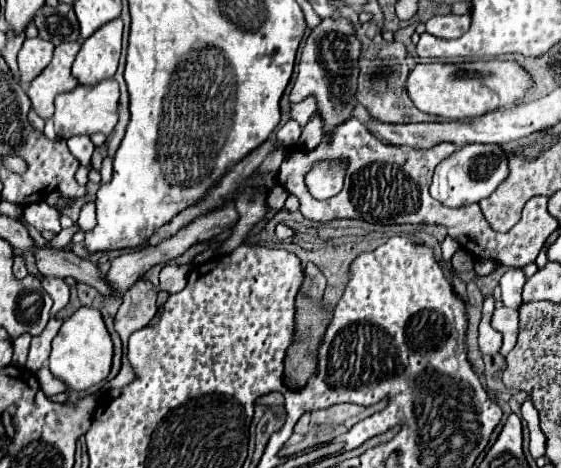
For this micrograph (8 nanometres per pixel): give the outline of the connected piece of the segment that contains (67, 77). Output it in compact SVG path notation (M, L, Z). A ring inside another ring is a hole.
M61 42L49 66L29 84L27 96L41 118L53 116L53 100L61 92L71 92L79 82L71 76L71 64L79 52L79 42Z

